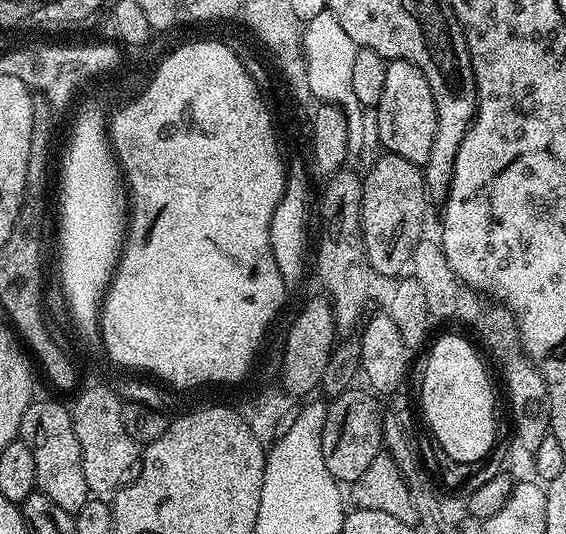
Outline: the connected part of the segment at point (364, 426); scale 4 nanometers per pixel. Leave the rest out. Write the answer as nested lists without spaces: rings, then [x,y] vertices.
[[[354,390],[343,391],[329,404],[322,434],[324,465],[328,465],[328,473],[332,473],[332,477],[342,485],[353,485],[367,471],[368,465],[372,465],[372,461],[376,461],[376,457],[384,451],[383,408],[378,408],[379,400],[369,390]]]

